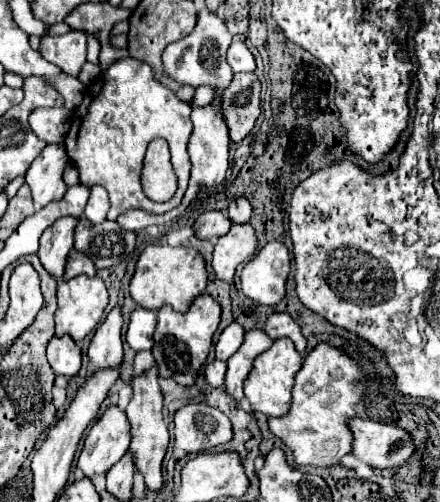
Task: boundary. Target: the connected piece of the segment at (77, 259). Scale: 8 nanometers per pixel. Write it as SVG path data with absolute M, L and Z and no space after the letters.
M72 251L68 255L68 263L66 263L66 273L64 273L64 281L76 277L76 275L82 275L86 273L88 277L94 277L96 275L96 269L94 269L94 263L84 255L84 253L76 253Z

